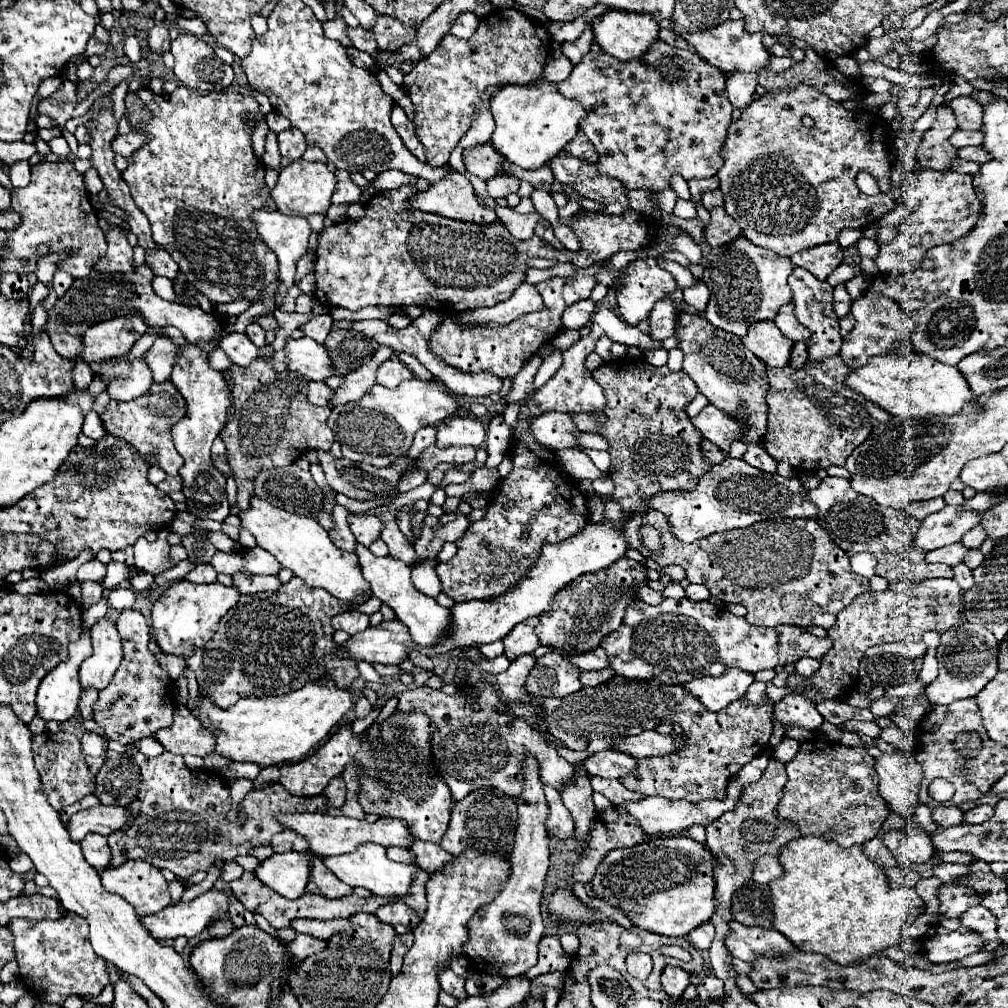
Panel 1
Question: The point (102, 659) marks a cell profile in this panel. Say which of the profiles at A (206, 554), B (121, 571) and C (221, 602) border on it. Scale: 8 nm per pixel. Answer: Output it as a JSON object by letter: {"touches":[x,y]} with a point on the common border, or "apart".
{"A":"apart","B":"apart","C":"apart"}

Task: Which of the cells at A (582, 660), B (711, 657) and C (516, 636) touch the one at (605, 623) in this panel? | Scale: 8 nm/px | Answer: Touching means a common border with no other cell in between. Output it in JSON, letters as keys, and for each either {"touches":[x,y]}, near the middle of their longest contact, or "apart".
{"A":{"touches":[583,653]},"B":{"touches":[621,623]},"C":{"touches":[535,633]}}

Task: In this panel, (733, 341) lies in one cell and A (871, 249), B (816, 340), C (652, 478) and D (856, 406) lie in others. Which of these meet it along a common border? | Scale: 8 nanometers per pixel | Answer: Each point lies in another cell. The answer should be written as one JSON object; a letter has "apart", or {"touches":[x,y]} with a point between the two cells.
{"A":"apart","B":"apart","C":{"touches":[690,379]},"D":{"touches":[766,403]}}

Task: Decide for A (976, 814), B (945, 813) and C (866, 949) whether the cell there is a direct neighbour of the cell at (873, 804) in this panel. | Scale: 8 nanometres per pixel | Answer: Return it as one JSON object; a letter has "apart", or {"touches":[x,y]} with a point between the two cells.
{"A":"apart","B":"apart","C":{"touches":[831,840]}}

